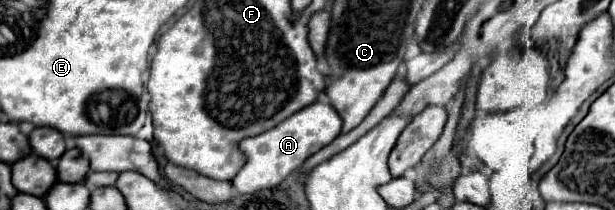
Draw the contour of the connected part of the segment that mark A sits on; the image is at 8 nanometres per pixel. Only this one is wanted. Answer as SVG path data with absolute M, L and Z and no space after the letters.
M315 101L309 107L293 113L277 127L257 137L243 139L239 143L239 149L247 157L247 163L231 181L235 193L255 193L259 189L269 189L279 185L289 173L299 169L309 155L329 145L339 135L339 131L341 131L341 117L337 115L337 111L329 103Z

